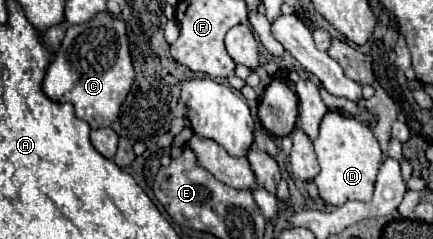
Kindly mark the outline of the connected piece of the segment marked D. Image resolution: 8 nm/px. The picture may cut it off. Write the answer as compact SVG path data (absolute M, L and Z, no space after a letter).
M328 112L320 122L320 134L314 140L320 172L314 176L320 198L330 206L342 206L348 200L368 202L374 192L374 180L382 164L382 150L372 130L340 112Z

